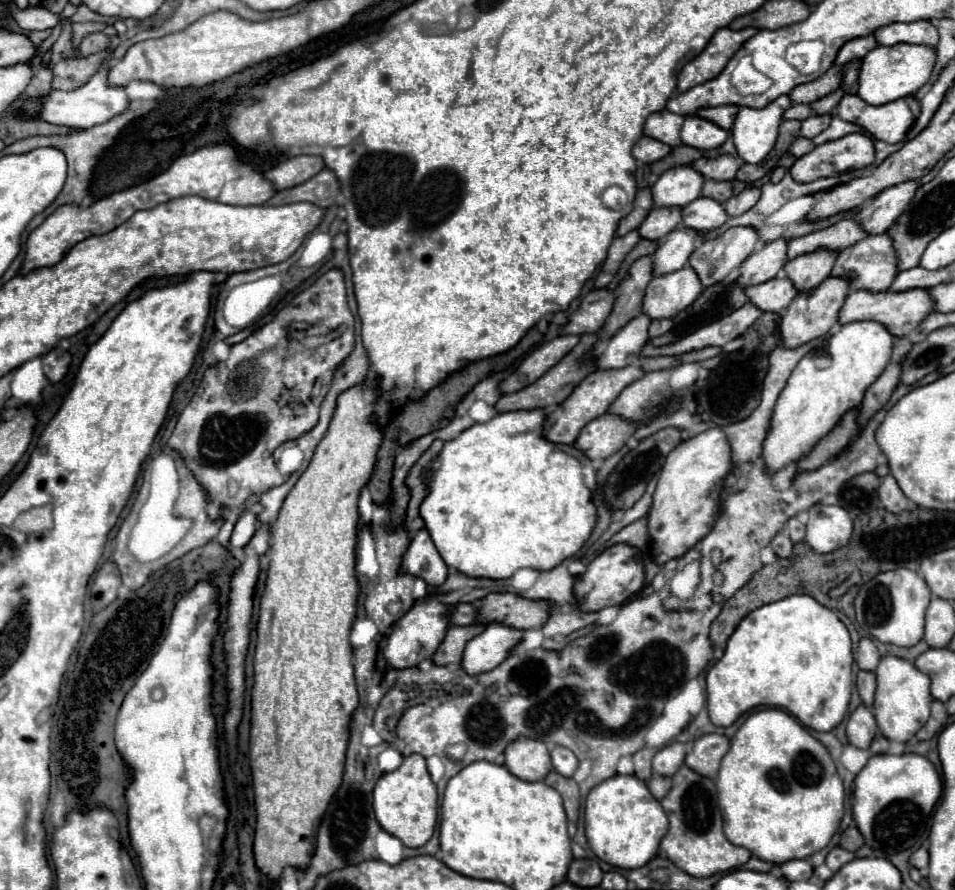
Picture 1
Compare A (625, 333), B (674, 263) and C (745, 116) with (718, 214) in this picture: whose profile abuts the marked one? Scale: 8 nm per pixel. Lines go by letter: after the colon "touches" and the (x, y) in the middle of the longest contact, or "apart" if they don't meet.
A: apart
B: touches (693, 228)
C: apart

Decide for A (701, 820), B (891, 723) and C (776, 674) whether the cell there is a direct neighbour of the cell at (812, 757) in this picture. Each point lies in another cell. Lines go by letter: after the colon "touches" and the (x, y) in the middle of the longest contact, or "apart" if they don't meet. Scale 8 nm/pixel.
A: touches (722, 823)
B: apart
C: touches (791, 714)

